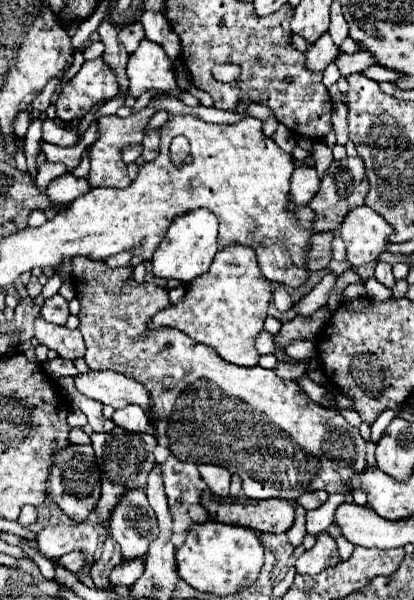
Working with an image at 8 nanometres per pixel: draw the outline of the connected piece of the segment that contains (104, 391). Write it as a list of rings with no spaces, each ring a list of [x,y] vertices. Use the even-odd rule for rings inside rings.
[[[89,372],[89,374],[79,374],[75,378],[75,384],[79,392],[83,392],[93,400],[99,400],[101,404],[109,404],[113,408],[123,408],[129,404],[141,406],[149,422],[153,424],[153,402],[149,390],[145,390],[145,386],[141,386],[139,382],[133,382],[123,374]]]

